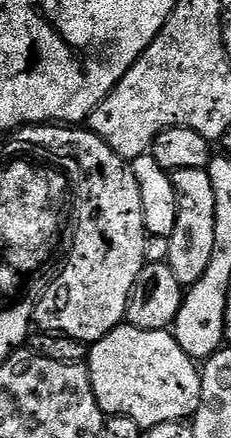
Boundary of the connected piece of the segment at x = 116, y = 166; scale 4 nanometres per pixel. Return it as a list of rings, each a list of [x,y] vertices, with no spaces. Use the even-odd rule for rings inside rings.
[[[31,125],[19,127],[16,139],[34,139],[50,151],[62,155],[62,163],[70,172],[76,184],[76,226],[74,245],[50,288],[34,306],[33,326],[42,333],[57,333],[78,339],[81,343],[93,345],[101,341],[109,331],[123,326],[130,294],[134,292],[136,277],[140,277],[146,266],[144,241],[147,231],[144,221],[144,207],[141,205],[140,186],[136,183],[131,164],[121,159],[95,131],[82,125]]]

